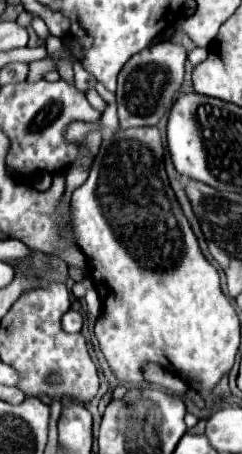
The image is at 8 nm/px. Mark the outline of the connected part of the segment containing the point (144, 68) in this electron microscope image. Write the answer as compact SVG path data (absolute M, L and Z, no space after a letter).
M159 42L137 52L119 72L117 78L117 108L121 128L155 126L173 106L185 74L187 50L173 42Z

